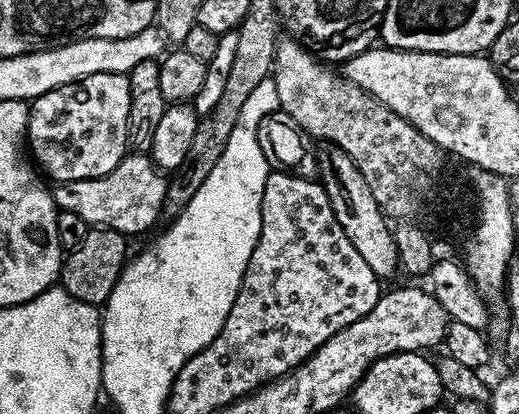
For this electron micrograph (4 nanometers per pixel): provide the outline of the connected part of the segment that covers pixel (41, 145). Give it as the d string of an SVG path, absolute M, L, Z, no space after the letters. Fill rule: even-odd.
M126 72L89 74L89 78L41 94L30 101L29 107L29 152L34 163L52 176L52 181L101 178L128 155L129 75Z

